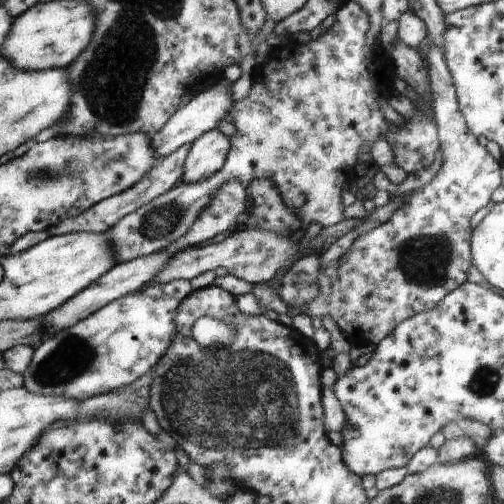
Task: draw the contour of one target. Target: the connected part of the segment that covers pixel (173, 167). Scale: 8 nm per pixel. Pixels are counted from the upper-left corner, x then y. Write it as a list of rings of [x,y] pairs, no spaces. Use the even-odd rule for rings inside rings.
[[[192,143],[182,144],[182,146],[178,147],[172,154],[161,159],[160,164],[157,161],[156,164],[152,166],[152,170],[148,172],[146,177],[140,180],[138,185],[131,186],[130,189],[124,190],[123,193],[100,201],[98,205],[91,206],[90,209],[80,214],[79,217],[65,218],[57,225],[49,227],[47,230],[48,236],[74,234],[77,232],[95,232],[96,234],[106,233],[106,230],[112,228],[120,218],[124,218],[124,216],[134,212],[137,208],[152,202],[154,198],[158,198],[161,194],[168,192],[174,185],[182,181],[186,156],[188,156],[191,146]]]

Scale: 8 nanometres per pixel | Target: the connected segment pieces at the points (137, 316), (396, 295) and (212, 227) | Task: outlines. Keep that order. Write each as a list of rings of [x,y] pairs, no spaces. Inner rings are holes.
[[[141,292],[128,294],[106,304],[93,312],[88,318],[79,320],[66,330],[60,330],[50,338],[43,340],[34,350],[31,364],[22,372],[23,387],[32,394],[40,396],[58,396],[72,400],[88,400],[100,394],[128,387],[132,382],[152,371],[156,362],[166,354],[172,338],[176,336],[176,308],[180,301],[176,298],[142,296]]]
[[[432,43],[428,50],[427,67],[433,93],[433,118],[437,126],[439,148],[442,150],[443,160],[440,170],[432,178],[432,182],[404,195],[402,206],[386,222],[366,234],[360,234],[352,242],[350,248],[335,263],[336,280],[331,281],[332,290],[328,298],[324,298],[324,294],[320,293],[318,300],[302,304],[300,308],[287,306],[290,316],[302,312],[310,317],[332,318],[342,334],[352,336],[350,343],[352,345],[364,346],[370,343],[377,346],[400,322],[414,314],[432,310],[442,298],[467,281],[467,274],[472,267],[470,218],[490,202],[493,192],[502,185],[500,175],[502,163],[497,163],[486,147],[480,145],[477,137],[468,130],[459,109],[454,81],[444,53],[440,48],[432,46]]]
[[[239,180],[224,182],[210,198],[208,206],[197,216],[196,222],[188,228],[183,237],[176,238],[170,246],[164,246],[160,252],[176,254],[184,249],[198,246],[238,223],[237,219],[246,211],[246,186]]]

